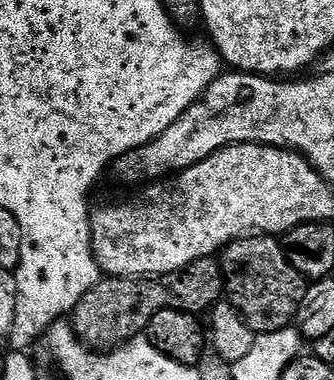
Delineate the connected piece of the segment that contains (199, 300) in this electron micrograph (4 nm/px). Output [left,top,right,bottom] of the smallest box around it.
[71,257,223,353]

